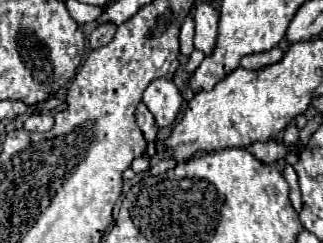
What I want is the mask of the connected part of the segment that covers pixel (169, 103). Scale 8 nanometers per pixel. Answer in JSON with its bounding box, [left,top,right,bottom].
[143,79,183,127]

